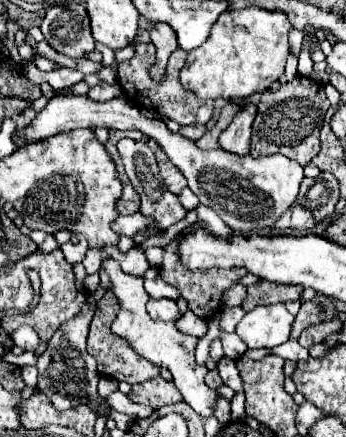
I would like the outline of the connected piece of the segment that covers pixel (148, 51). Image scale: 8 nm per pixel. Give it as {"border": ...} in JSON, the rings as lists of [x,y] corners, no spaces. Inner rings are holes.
{"border":[[[136,44],[136,54],[122,62],[118,66],[118,82],[126,94],[128,100],[132,100],[138,108],[148,108],[148,110],[156,110],[172,120],[176,120],[180,126],[188,126],[188,124],[206,124],[212,116],[212,102],[210,100],[200,100],[194,92],[190,94],[188,90],[182,88],[180,84],[180,70],[184,68],[186,64],[186,52],[184,50],[174,50],[170,60],[168,60],[168,68],[166,68],[166,78],[162,84],[154,84],[152,78],[148,76],[148,70],[150,66],[154,64],[156,60],[156,52],[154,52],[154,46],[152,44]]]}

